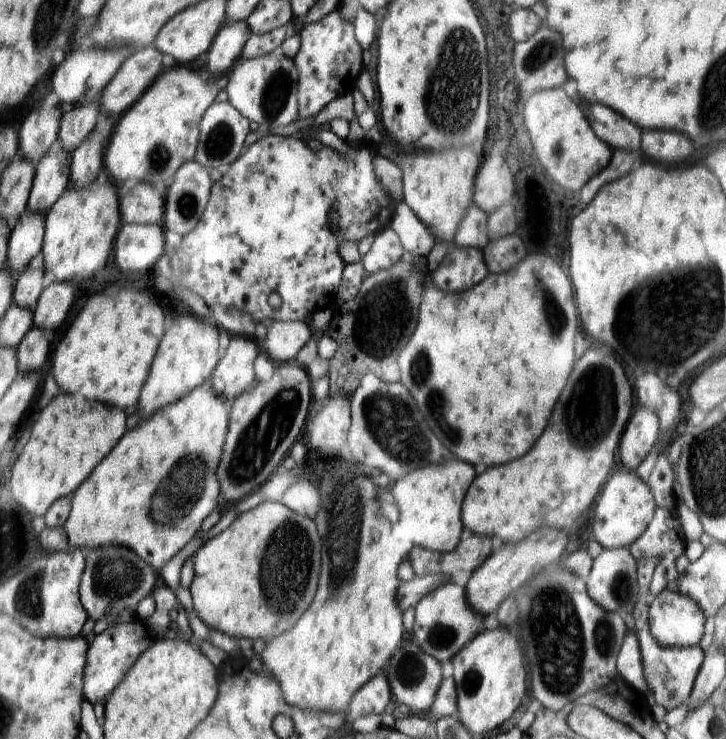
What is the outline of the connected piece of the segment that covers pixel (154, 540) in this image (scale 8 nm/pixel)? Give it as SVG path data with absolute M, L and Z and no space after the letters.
M211 382L194 388L188 396L178 402L156 410L148 420L140 420L134 430L128 430L122 440L108 452L108 456L92 470L92 474L71 494L73 503L69 520L63 526L68 535L68 547L88 547L89 550L102 546L122 546L133 550L140 558L154 567L158 578L158 589L152 596L156 603L154 614L144 620L151 632L150 640L162 637L169 628L170 610L176 607L176 596L162 578L162 566L198 532L202 520L216 506L222 492L217 469L224 453L226 434L229 432L229 410L226 400L214 394Z

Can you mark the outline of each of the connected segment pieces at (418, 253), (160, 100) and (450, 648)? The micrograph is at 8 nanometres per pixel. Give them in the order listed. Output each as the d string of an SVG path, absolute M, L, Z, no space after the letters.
M400 201L390 224L392 230L401 238L406 251L416 258L427 258L436 242L434 234L418 220L418 216L403 201Z
M174 66L166 68L156 77L156 80L142 93L142 96L118 118L118 124L114 126L110 144L106 148L106 170L112 174L118 182L143 182L152 185L152 188L170 188L173 184L177 170L185 162L194 161L198 137L200 136L200 121L204 112L210 108L210 104L216 100L218 92L224 90L228 84L228 73L214 78L214 81L204 82L198 72L186 68L186 66Z
M449 581L421 598L415 606L414 618L416 619L416 632L413 638L428 654L446 666L454 654L473 641L477 633L488 622L488 619L482 616L482 612L470 608L466 589Z

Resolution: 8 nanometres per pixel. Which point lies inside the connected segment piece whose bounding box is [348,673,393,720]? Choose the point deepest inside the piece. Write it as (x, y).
(372, 699)

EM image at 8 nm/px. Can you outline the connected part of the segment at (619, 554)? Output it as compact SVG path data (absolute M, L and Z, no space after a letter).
M603 548L600 555L593 560L588 578L585 581L590 598L597 602L598 606L624 618L626 614L632 614L634 604L638 602L637 577L637 560L628 548L614 550Z

